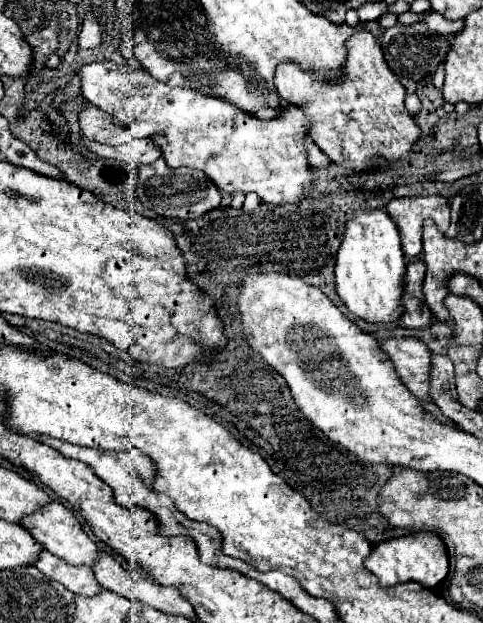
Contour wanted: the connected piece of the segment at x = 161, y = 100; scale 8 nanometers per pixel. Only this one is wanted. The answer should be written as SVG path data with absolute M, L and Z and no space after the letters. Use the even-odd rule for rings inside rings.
M115 61L83 65L79 79L81 79L83 97L91 105L109 113L113 121L117 121L117 125L131 125L133 121L153 121L161 125L161 133L157 133L157 137L151 137L151 141L161 149L163 159L167 161L169 167L185 165L185 167L201 169L219 189L227 193L255 191L265 203L297 203L311 195L313 177L309 173L307 151L303 145L303 135L307 133L307 117L301 107L283 105L277 117L273 117L271 121L265 121L261 117L253 117L237 109L223 97L209 97L193 89L171 87L171 85L165 85L163 81L157 81L145 69L129 71L117 65Z

